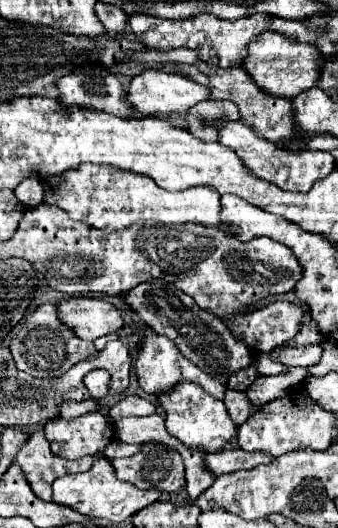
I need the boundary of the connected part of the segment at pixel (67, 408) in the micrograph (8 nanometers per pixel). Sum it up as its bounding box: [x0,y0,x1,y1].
[58,399,96,419]

